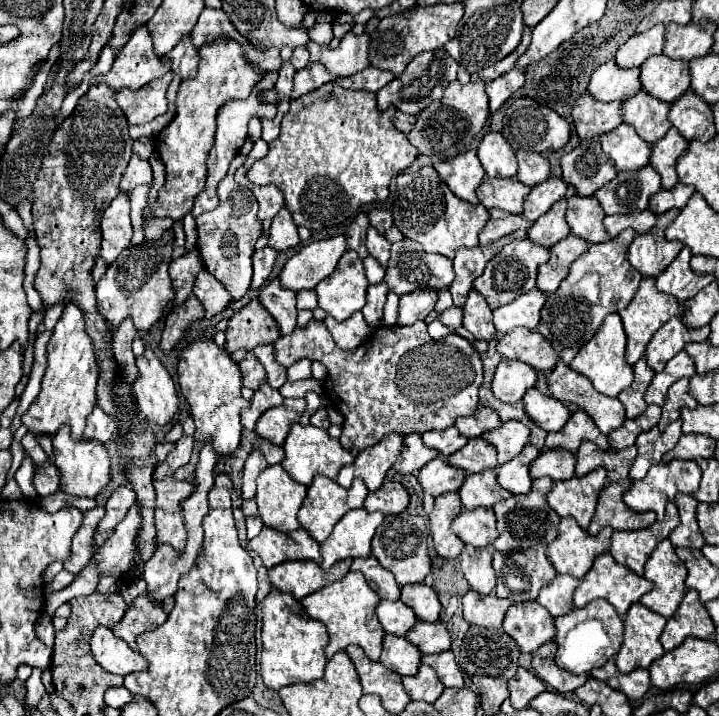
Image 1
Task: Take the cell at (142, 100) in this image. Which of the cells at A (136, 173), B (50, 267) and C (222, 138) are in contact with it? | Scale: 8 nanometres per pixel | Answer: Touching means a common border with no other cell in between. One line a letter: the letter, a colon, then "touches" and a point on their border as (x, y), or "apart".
A: apart
B: touches (121, 109)
C: apart

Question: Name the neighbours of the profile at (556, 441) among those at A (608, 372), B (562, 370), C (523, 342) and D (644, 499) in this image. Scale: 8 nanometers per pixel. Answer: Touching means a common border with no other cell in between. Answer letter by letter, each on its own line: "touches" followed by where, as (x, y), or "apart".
A: apart
B: touches (593, 422)
C: apart
D: apart

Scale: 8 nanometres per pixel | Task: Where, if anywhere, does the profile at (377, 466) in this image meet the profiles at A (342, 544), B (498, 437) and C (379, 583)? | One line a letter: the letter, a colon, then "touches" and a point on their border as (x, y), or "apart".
A: apart
B: apart
C: apart

